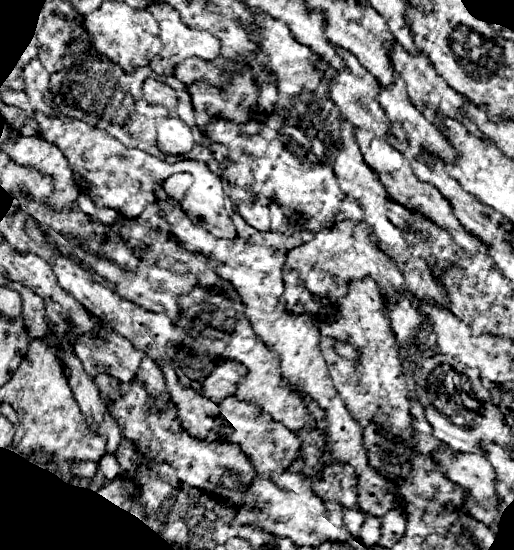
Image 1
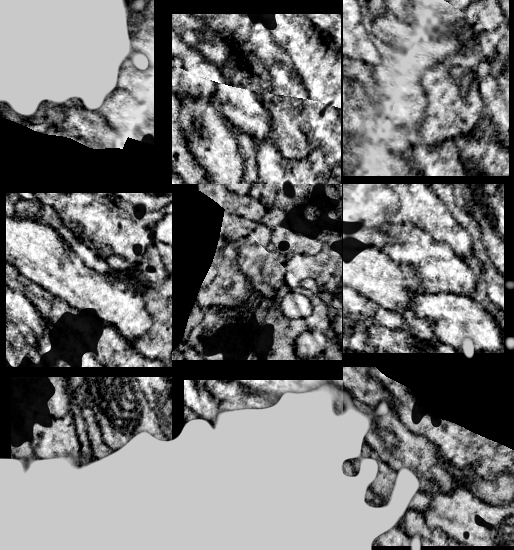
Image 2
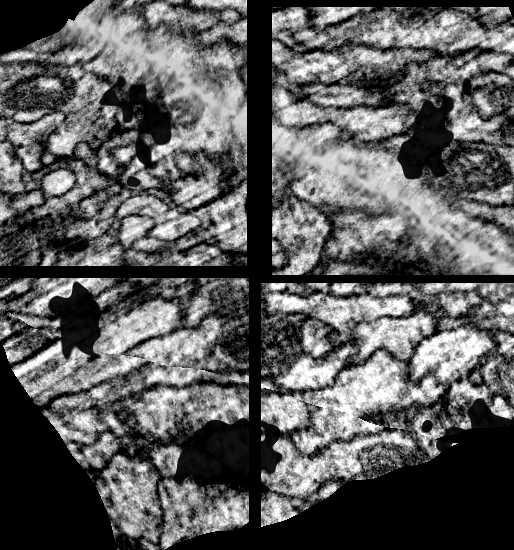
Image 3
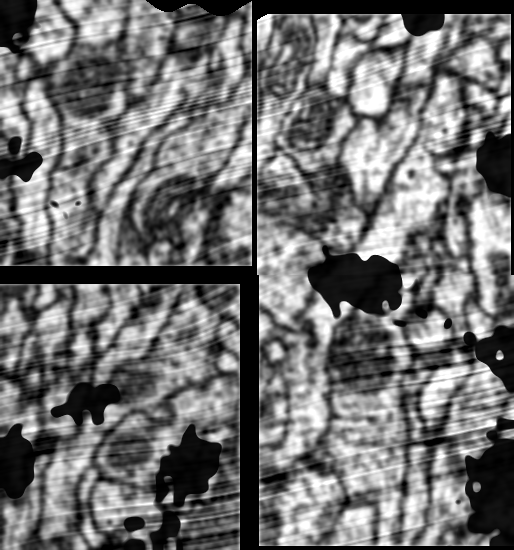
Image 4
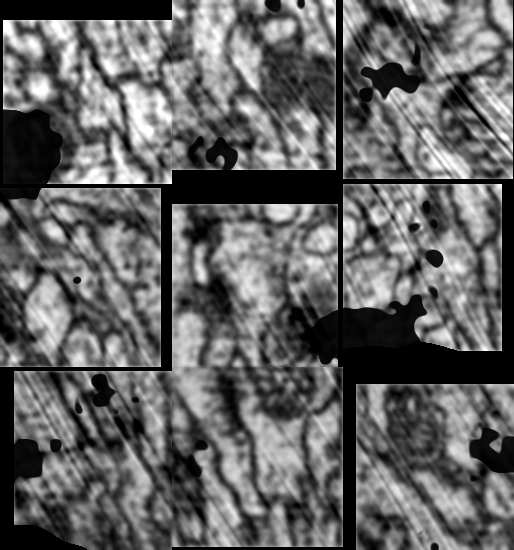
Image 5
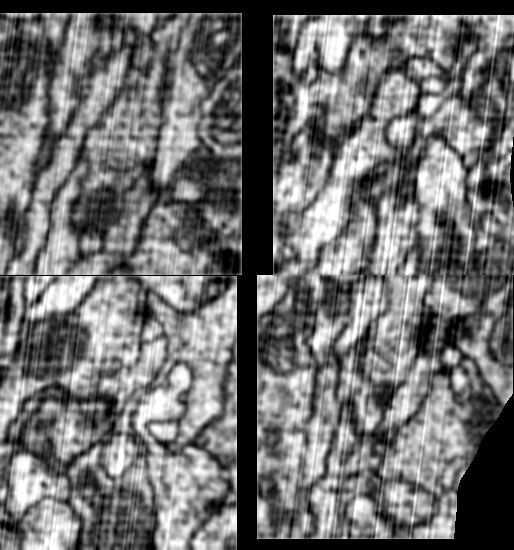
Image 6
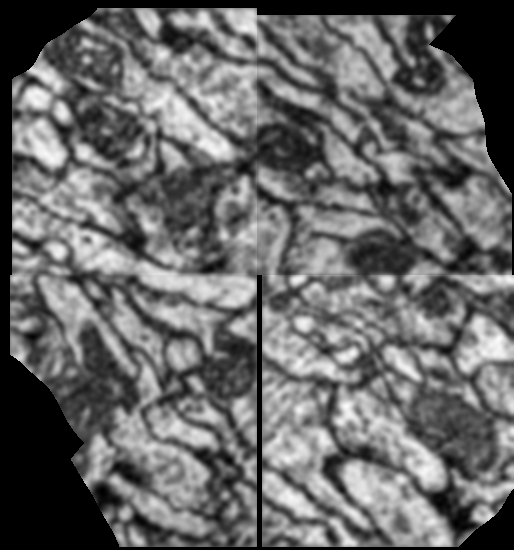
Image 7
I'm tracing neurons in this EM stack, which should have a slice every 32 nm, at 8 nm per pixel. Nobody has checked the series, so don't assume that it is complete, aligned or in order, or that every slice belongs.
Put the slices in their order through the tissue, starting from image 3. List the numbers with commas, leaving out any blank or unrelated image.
3, 2, 5, 1, 6, 7, 4

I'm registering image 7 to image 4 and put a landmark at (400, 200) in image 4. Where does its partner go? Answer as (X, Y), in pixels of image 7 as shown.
(113, 255)

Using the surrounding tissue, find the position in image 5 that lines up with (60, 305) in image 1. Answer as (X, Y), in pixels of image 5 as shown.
(122, 444)

